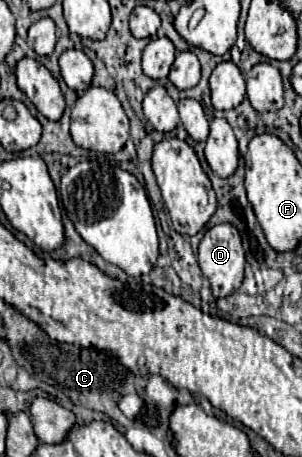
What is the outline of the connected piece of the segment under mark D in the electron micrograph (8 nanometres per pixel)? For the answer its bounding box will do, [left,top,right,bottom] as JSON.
[199,223,245,297]

